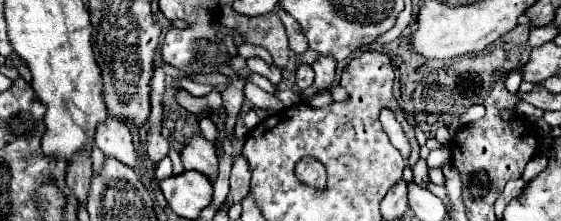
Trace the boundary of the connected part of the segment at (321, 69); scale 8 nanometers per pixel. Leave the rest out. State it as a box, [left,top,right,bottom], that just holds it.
[312,56,338,92]

